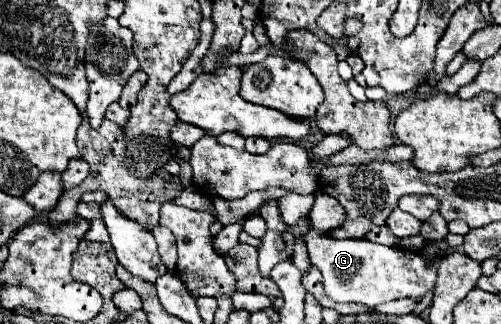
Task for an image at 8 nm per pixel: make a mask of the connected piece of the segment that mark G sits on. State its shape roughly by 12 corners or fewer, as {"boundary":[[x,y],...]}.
{"boundary":[[307,234],[335,302],[369,308],[433,290],[441,250]]}

